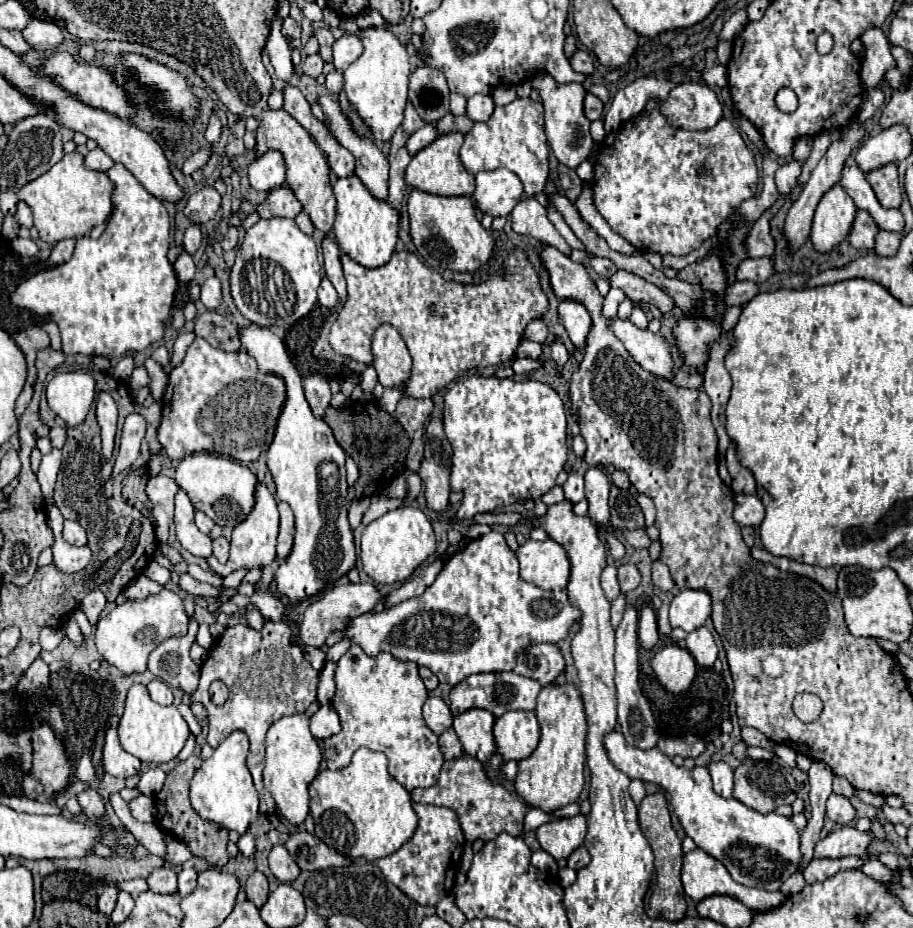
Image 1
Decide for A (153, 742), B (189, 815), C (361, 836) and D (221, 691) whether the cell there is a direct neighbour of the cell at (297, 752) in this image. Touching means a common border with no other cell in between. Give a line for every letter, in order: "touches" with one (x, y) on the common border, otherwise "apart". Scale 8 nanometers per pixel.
A: apart
B: apart
C: touches (308, 791)
D: apart

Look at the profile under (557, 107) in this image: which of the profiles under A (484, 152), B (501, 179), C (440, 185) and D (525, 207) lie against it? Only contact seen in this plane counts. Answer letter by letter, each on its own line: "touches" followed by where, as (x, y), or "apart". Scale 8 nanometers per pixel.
A: touches (544, 124)
B: apart
C: apart
D: apart

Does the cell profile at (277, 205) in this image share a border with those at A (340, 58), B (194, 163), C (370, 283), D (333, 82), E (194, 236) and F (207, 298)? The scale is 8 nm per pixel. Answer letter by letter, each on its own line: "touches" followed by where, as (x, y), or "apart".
A: apart
B: apart
C: apart
D: apart
E: apart
F: apart

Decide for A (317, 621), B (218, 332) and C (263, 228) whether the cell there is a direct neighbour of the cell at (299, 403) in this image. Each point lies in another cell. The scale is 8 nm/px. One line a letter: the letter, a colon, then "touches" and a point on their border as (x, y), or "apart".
A: touches (330, 587)
B: touches (239, 339)
C: touches (260, 325)

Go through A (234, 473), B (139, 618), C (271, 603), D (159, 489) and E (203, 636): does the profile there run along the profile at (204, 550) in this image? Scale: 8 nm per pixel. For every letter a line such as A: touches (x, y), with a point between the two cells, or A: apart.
A: touches (188, 496)
B: apart
C: apart
D: touches (174, 504)
E: apart

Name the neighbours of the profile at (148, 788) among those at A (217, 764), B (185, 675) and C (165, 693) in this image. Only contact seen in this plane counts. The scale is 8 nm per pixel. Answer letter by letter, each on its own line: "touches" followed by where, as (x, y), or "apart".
A: apart
B: apart
C: apart

